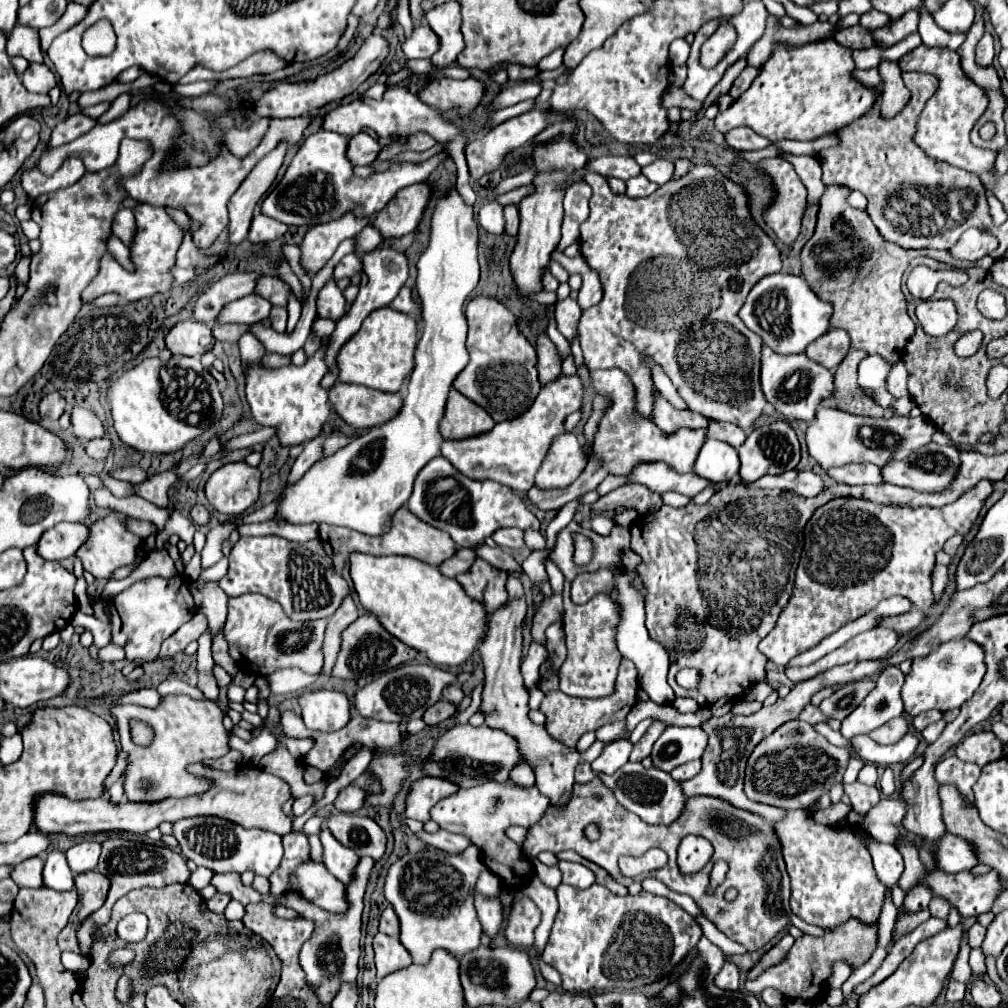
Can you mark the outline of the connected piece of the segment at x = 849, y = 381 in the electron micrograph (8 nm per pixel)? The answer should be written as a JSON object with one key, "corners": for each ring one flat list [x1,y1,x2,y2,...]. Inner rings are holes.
{"corners":[[850,349,850,353,844,357,840,367,836,369,834,375,834,397,840,401,836,405,824,405,824,407,836,407,846,413,856,413,864,417,894,417,892,407,880,407,874,399,870,399,856,383,858,379,858,363,866,357,868,353]]}

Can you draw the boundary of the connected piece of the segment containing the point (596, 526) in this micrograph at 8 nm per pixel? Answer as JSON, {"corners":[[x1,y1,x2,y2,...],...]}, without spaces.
{"corners":[[602,515,592,517,590,523,592,523,592,531,596,531,596,533,600,533,600,535,608,535,610,529,614,527,614,523,612,523,608,517,602,517]]}

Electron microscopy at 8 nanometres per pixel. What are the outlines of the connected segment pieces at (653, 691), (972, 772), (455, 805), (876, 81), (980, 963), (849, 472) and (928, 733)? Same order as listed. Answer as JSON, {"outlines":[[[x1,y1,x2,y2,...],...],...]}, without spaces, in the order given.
{"outlines":[[[624,573,620,577,614,577,616,581,616,589,618,589,618,603,622,605,622,621,618,625,618,635,616,635,616,641,618,641,618,651,622,653,622,657,634,661,634,665,638,667,638,673,640,673,640,685,642,689,648,693,648,697,658,703,658,705,670,705,674,701,674,693,666,681,666,675,668,675,668,667,670,667,670,659,668,659,668,651,650,639,648,635,648,629,644,625,644,601,642,597,636,593,636,589,632,587,632,575,630,573]],[[950,755,936,765,936,781,940,785,954,783,960,789,960,793,966,795,968,799,974,799,972,785,978,781,978,777,980,777,980,767,974,763,960,761,956,755]],[[512,781,484,783,480,787,458,789,450,797,440,799,432,807,430,819,436,821,446,831,456,831,472,839,472,845,476,845,482,851,484,865,496,877,500,877,506,889,518,889,532,879,534,869,532,863,522,855,522,847,506,837,506,829,510,825,536,823,536,819,542,817,548,805,550,799,544,797,536,787,518,787]],[[856,69,856,71,852,71,852,75,856,75,856,79,860,79,868,87,880,87,882,85,882,77,880,77,878,69]],[[978,947,978,949,972,949,972,951,970,951,970,967,972,967,972,971,976,973,976,977,984,977,984,975,986,975,984,955,982,955,980,947]],[[852,463,846,467,828,469,828,475,844,485,880,485,884,483,882,471,870,463]],[[944,719,928,725,928,727,922,731,922,739,924,739,926,743,934,743,934,741,940,737,940,733,944,731,944,727,946,727,946,721,944,721]]]}

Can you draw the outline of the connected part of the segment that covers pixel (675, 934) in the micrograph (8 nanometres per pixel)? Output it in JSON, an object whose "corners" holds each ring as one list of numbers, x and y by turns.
{"corners":[[562,883,556,893,560,911,554,919,550,939,542,951,542,961,562,975,562,989,570,993,614,989,626,991,634,987,652,985,664,977,670,977,672,971,686,959,686,955,696,947,698,939,702,937,702,929,692,915,676,907,676,903,672,903,670,899,656,897,648,891,618,897,598,883,588,889,578,889]]}

